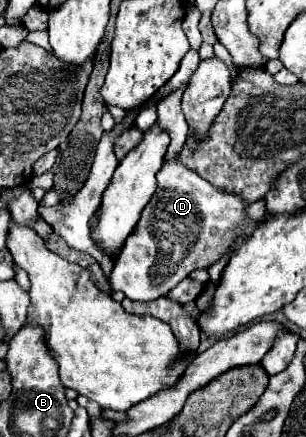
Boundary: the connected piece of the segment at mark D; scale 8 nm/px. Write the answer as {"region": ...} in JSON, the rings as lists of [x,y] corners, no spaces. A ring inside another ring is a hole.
{"region":[[[184,84],[157,105],[157,122],[163,130],[165,130],[171,142],[167,149],[167,156],[163,162],[163,168],[157,174],[157,190],[151,198],[151,202],[143,208],[141,218],[133,230],[133,234],[125,240],[125,246],[121,250],[121,254],[115,260],[109,284],[111,290],[121,290],[129,300],[137,300],[137,302],[149,302],[149,300],[157,300],[167,296],[183,278],[187,278],[193,270],[199,268],[209,268],[211,264],[215,264],[225,252],[227,248],[235,242],[235,238],[239,234],[251,234],[259,222],[255,220],[247,220],[245,216],[245,204],[239,196],[235,194],[227,194],[217,190],[215,186],[211,186],[207,180],[203,180],[199,174],[195,174],[193,170],[185,168],[177,159],[178,152],[184,145],[189,130],[188,124],[182,113],[180,101],[188,84]]]}

